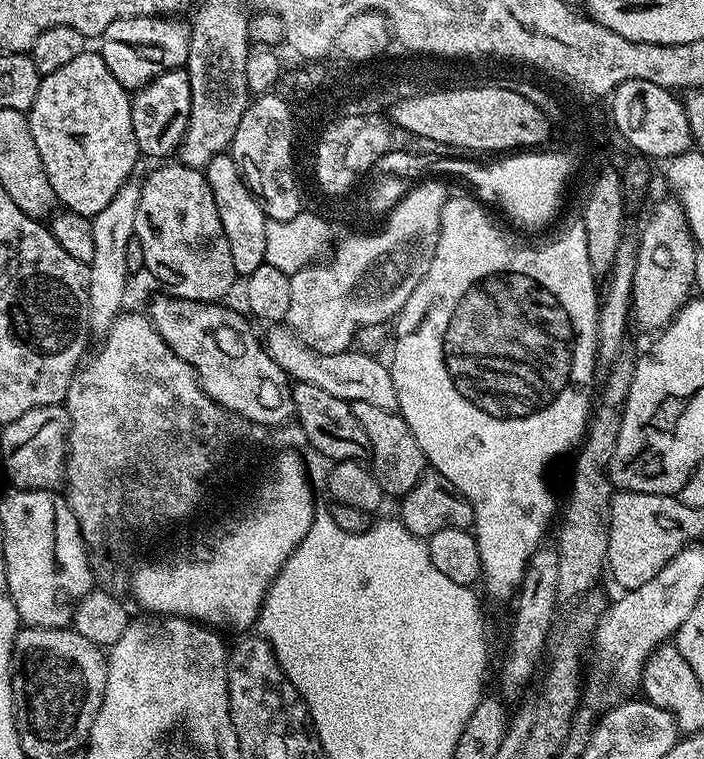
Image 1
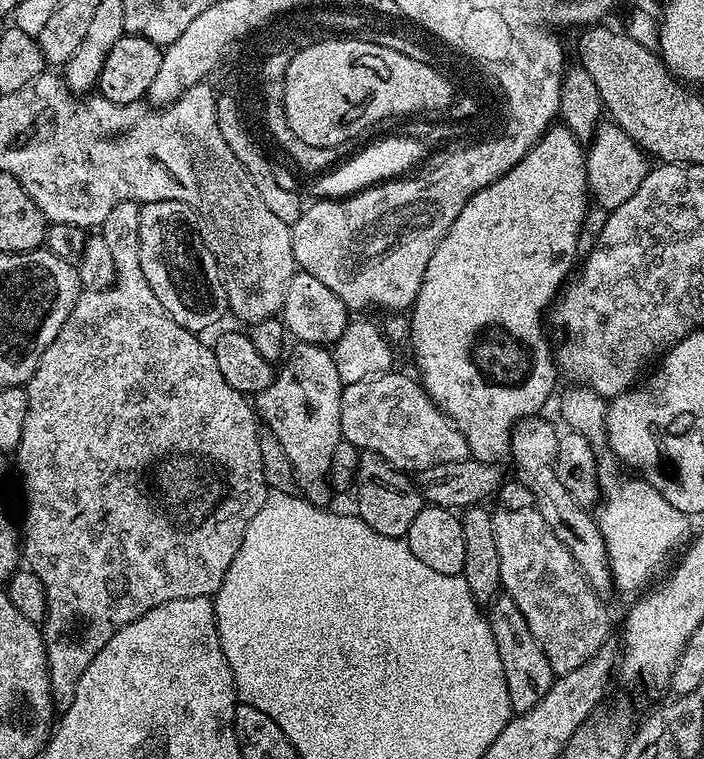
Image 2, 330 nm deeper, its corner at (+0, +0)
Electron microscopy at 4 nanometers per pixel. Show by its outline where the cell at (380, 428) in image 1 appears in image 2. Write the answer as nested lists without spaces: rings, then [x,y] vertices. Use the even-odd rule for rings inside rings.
[[[361,451],[360,465],[356,471],[356,508],[359,518],[366,522],[378,534],[386,534],[397,538],[407,537],[410,530],[410,522],[418,518],[420,511],[425,508],[426,501],[420,495],[420,489],[416,487],[415,479],[409,473],[400,471],[386,458],[382,458],[373,452]]]

